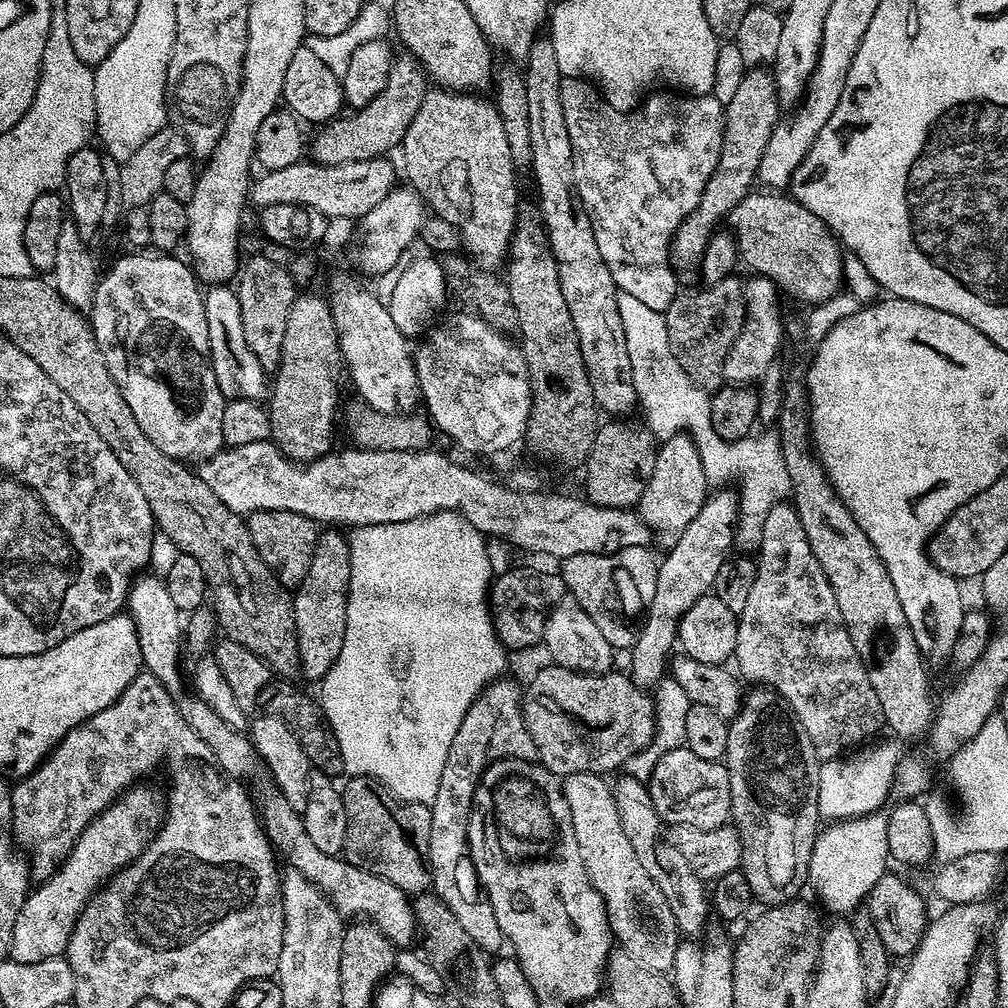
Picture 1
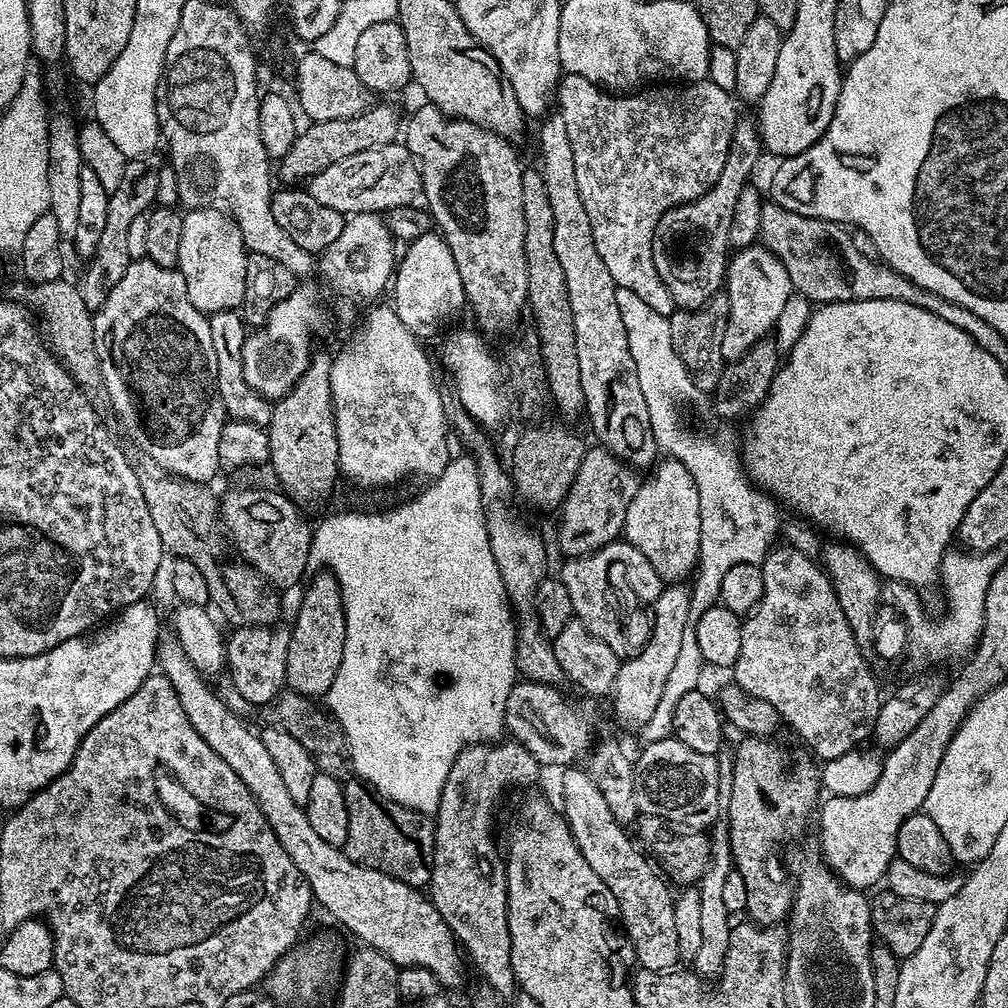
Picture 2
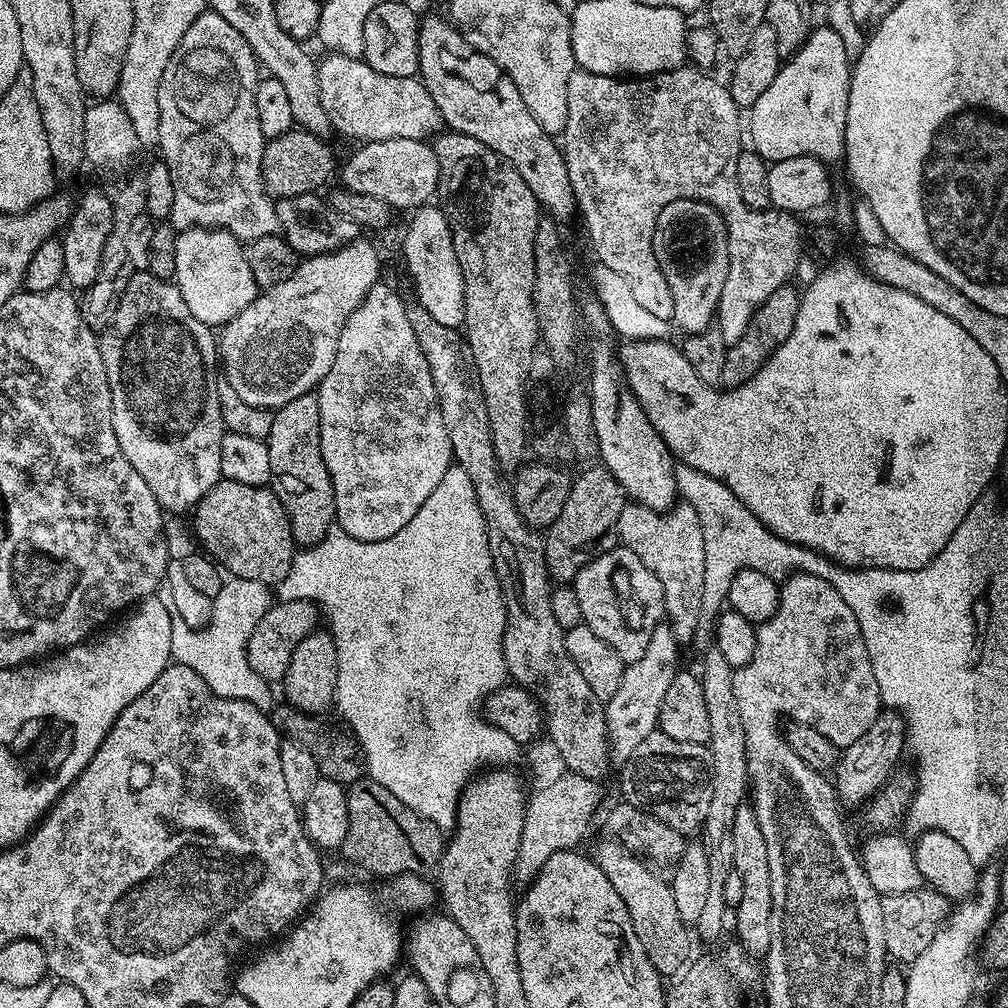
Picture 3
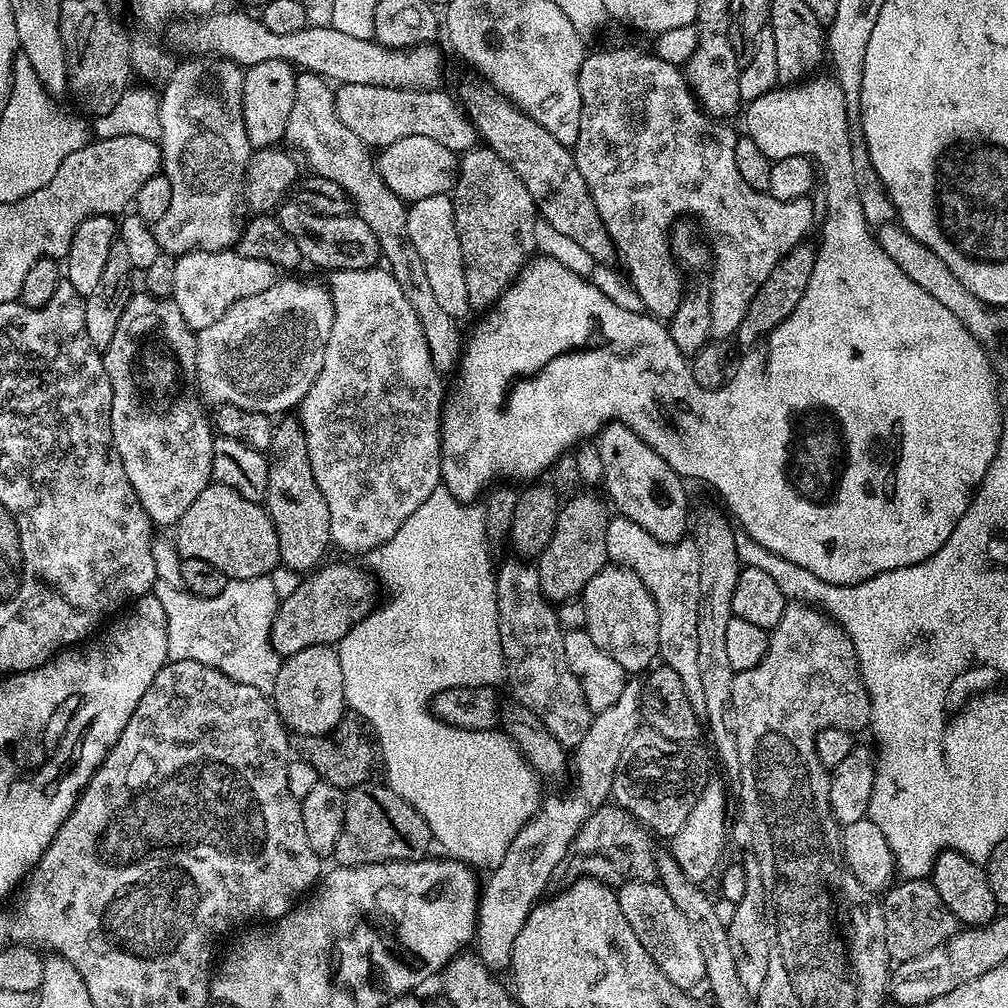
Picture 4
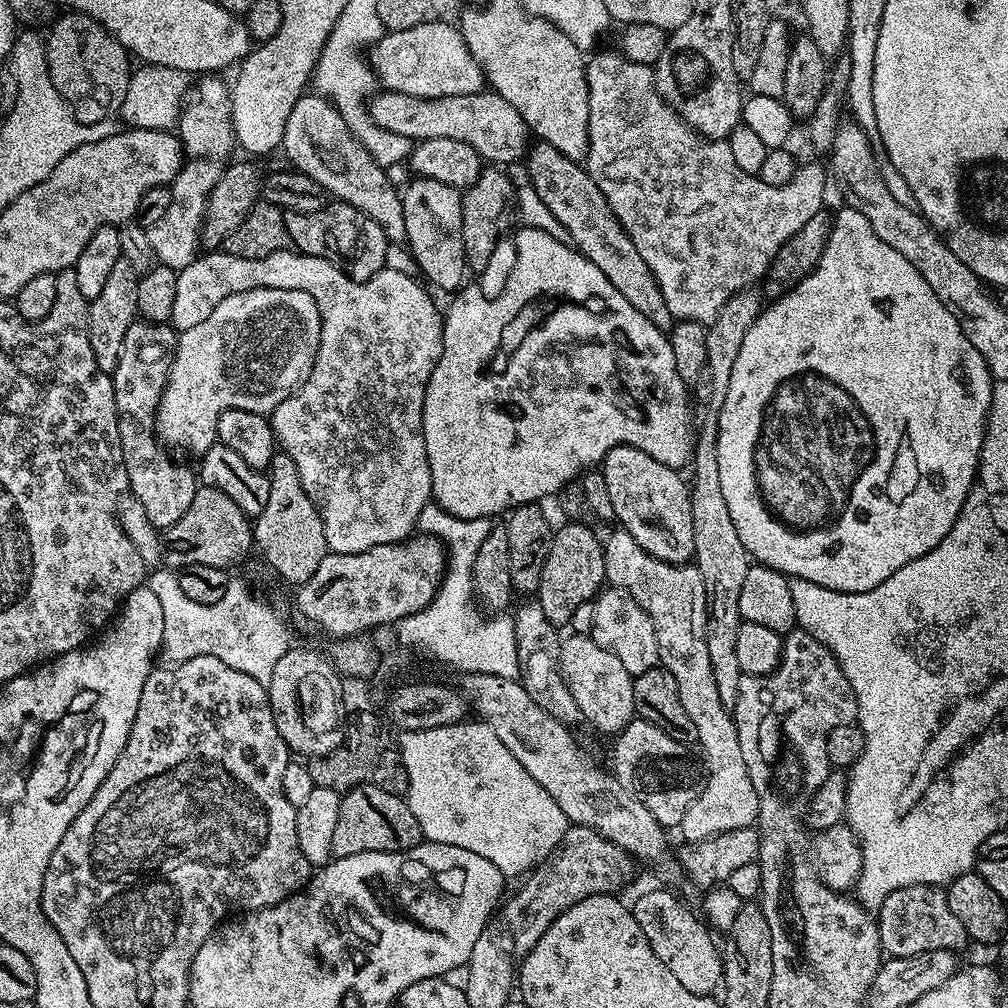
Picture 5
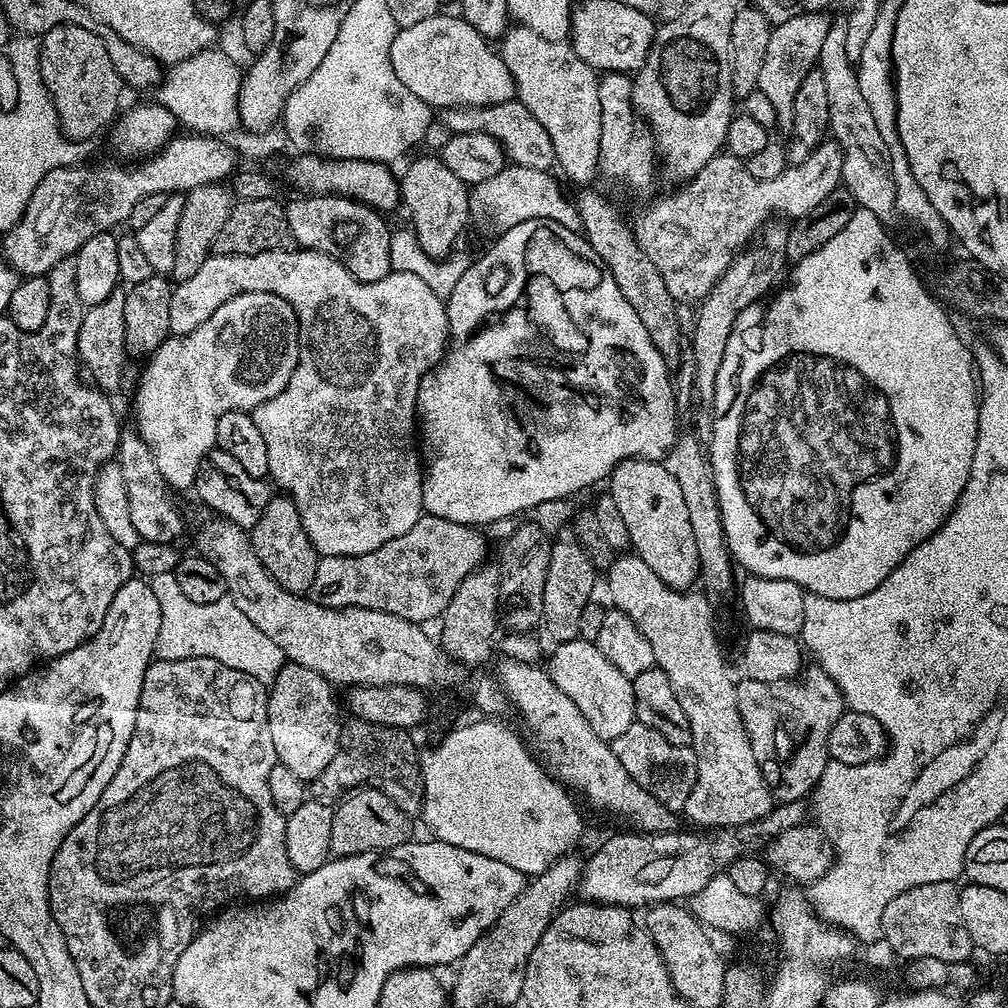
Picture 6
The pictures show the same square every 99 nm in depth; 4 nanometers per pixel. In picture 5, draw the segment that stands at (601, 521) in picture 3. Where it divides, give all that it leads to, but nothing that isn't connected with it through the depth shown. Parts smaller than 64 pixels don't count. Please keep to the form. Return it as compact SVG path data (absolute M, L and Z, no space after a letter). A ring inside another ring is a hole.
M564 522L552 534L552 545L542 566L538 599L542 614L551 624L571 625L574 610L589 603L601 591L604 579L604 546L601 537L591 532L584 522Z

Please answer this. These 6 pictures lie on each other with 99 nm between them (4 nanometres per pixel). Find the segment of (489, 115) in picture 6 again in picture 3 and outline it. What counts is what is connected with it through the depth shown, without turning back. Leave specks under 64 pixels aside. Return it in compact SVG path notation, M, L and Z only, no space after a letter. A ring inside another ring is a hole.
M328 54L324 61L321 59L318 64L318 94L322 98L322 110L326 110L333 129L356 140L355 142L390 138L427 141L435 137L442 128L440 111L438 106L434 106L434 98L430 98L430 90L426 90L423 80L416 76L390 78L386 74L378 74L378 70L374 70L363 58Z

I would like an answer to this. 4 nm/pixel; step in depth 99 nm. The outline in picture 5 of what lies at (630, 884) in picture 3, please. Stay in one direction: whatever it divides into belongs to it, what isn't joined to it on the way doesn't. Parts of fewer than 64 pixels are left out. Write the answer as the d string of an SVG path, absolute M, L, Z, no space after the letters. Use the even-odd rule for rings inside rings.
M660 888L644 892L631 909L638 926L642 926L642 934L646 934L646 942L650 942L650 950L662 958L663 964L682 986L686 986L686 990L690 990L690 994L707 996L721 987L724 962L717 941L716 944L712 941L713 933L709 925L705 921L704 925L674 893L663 892Z

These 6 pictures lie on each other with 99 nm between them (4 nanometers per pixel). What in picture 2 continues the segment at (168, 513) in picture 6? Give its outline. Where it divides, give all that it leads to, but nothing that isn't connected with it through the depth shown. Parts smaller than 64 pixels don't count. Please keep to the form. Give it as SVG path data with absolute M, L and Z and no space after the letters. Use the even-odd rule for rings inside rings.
M148 259L134 260L126 266L126 274L122 274L122 278L118 282L118 286L114 286L114 290L110 290L110 298L106 298L106 302L102 302L102 306L94 313L92 318L94 326L94 346L98 350L98 362L100 363L100 379L102 381L103 391L108 391L108 400L112 403L112 408L116 411L116 416L120 419L120 424L124 427L124 432L141 448L143 455L147 459L152 460L158 466L162 466L164 472L169 472L171 476L181 476L184 480L193 480L199 484L208 484L215 478L216 472L221 471L220 459L218 458L218 438L222 438L222 426L226 422L224 415L224 407L222 406L222 398L218 394L218 354L214 350L214 342L210 339L210 322L205 313L199 312L194 306L194 302L190 302L190 298L186 294L186 278L182 278L182 274L176 268L167 268L166 266L158 266L158 262L150 262Z

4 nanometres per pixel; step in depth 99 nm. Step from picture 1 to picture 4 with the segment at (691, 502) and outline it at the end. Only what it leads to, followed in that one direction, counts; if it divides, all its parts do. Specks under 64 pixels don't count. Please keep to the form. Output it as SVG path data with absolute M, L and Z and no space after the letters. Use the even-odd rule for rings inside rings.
M619 514L613 515L606 526L606 554L609 561L621 568L634 570L650 590L654 606L658 606L659 659L682 678L690 706L703 709L701 670L698 667L698 606L699 606L699 552L695 539L685 538L676 544L658 542L654 534L646 534L638 522Z

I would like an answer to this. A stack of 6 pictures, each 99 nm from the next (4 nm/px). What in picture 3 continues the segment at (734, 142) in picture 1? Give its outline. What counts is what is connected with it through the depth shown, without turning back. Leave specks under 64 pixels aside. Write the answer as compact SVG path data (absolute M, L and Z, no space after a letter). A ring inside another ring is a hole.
M704 200L670 202L658 214L652 245L654 258L662 274L666 274L666 286L670 286L671 323L689 336L709 331L717 319L722 286L726 286L726 274L730 270L728 231L722 214Z

